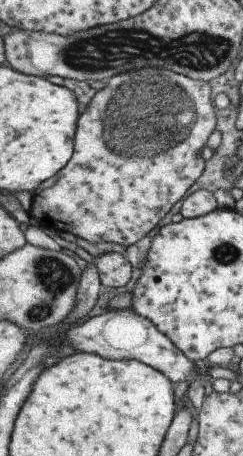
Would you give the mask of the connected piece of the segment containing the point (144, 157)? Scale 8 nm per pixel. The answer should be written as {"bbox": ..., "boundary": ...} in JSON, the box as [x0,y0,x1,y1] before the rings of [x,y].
{"bbox":[28,67,215,247],"boundary":[[[143,67],[133,71],[123,71],[105,81],[105,87],[91,97],[83,112],[77,115],[72,146],[72,155],[67,164],[55,173],[55,183],[49,189],[43,189],[37,194],[32,194],[28,216],[34,219],[44,229],[54,232],[65,229],[71,231],[75,238],[91,243],[106,242],[129,247],[147,235],[155,225],[169,212],[171,207],[185,195],[185,191],[197,181],[204,169],[205,161],[201,158],[201,150],[215,128],[215,106],[211,100],[211,87],[208,82],[190,79],[185,75],[177,75],[169,69]]]}

